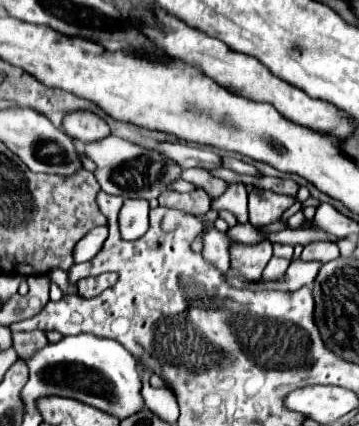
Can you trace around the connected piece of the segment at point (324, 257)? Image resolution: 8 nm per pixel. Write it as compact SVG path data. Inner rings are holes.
M309 243L305 245L303 253L301 253L301 261L333 261L335 257L339 257L339 247L335 243Z

